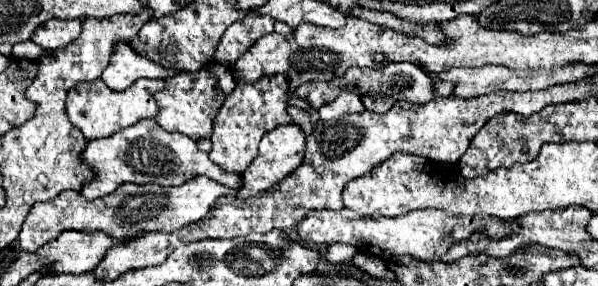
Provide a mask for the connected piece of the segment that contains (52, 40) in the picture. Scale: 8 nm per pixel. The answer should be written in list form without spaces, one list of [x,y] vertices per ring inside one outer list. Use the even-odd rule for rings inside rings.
[[[49,19],[33,33],[31,41],[41,45],[43,49],[61,49],[69,45],[81,33],[83,19]]]

